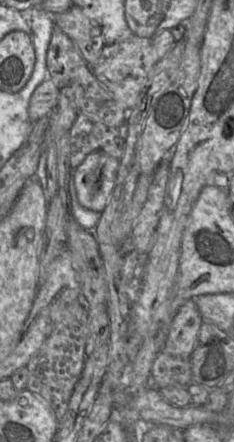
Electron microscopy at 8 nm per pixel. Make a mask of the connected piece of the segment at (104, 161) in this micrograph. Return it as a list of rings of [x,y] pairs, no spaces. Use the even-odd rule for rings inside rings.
[[[102,151],[88,154],[73,170],[73,183],[79,203],[102,213],[115,187],[120,160]]]

